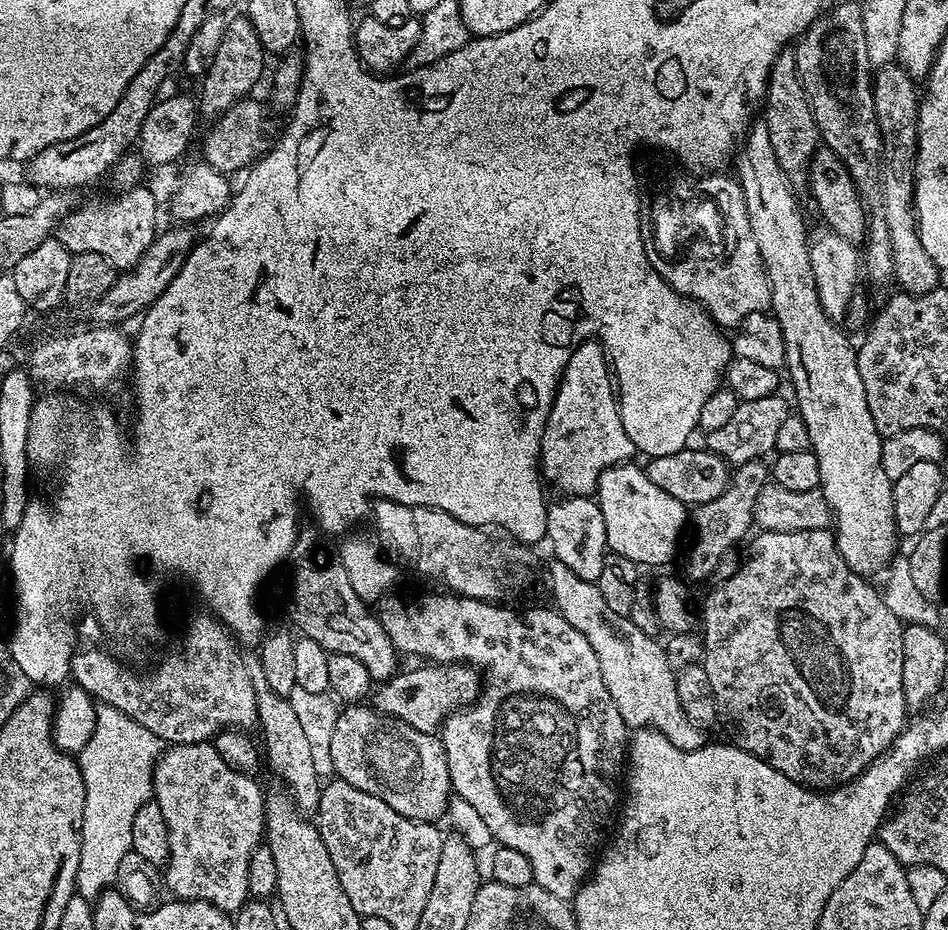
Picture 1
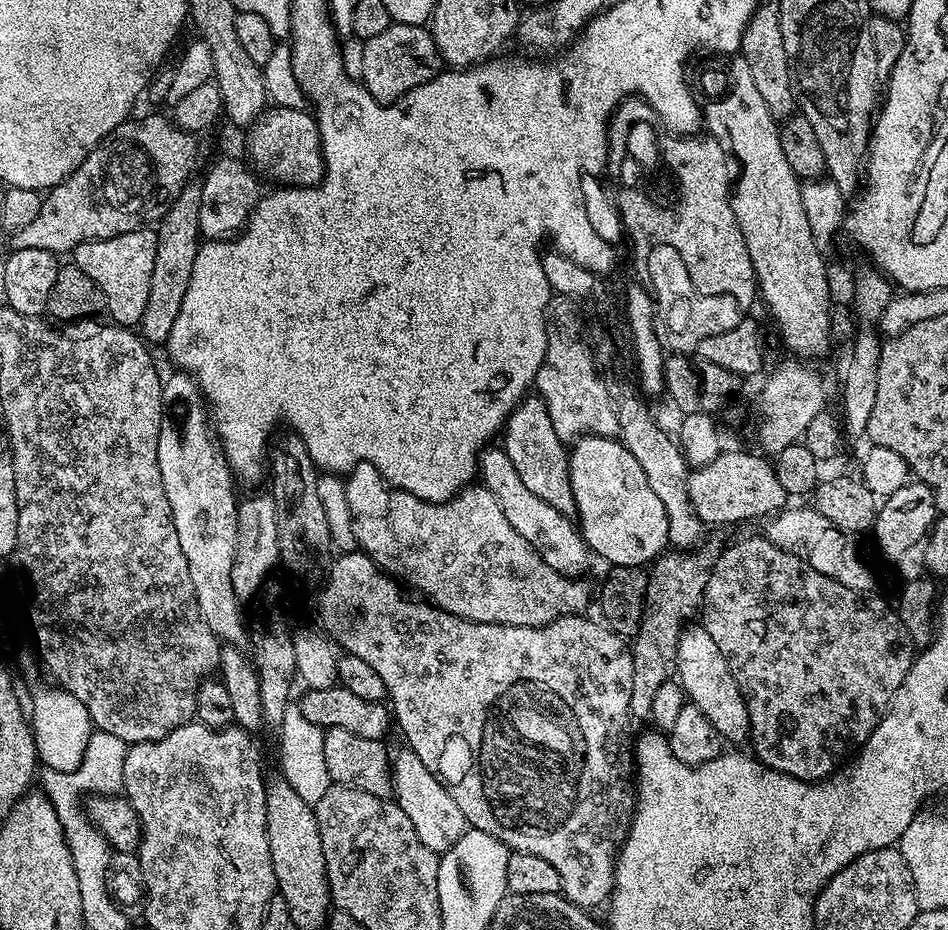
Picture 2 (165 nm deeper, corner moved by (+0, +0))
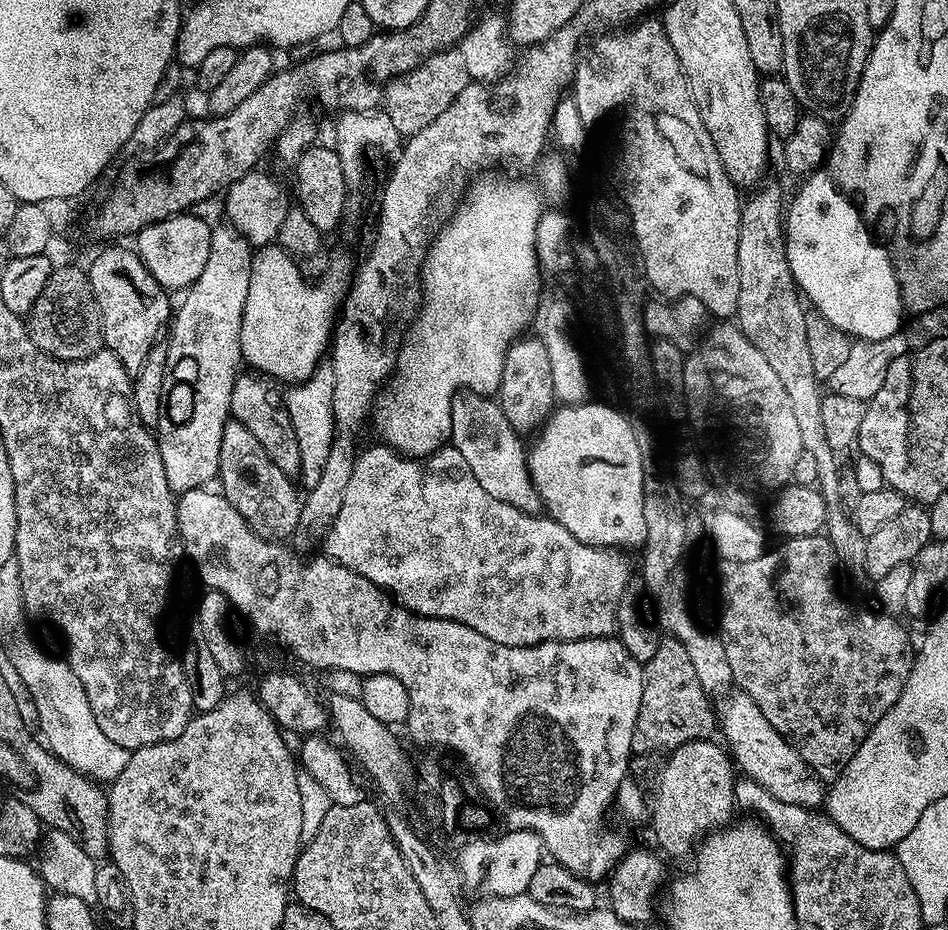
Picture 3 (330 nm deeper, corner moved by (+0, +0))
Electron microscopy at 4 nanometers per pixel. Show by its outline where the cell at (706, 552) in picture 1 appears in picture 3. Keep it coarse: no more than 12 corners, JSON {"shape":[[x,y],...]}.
{"shape":[[682,642],[643,666],[633,753],[668,754],[717,731]]}

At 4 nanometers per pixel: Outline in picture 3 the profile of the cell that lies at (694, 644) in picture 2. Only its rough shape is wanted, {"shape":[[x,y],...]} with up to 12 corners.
{"shape":[[729,691],[718,732],[735,767],[778,802],[819,809],[825,781]]}

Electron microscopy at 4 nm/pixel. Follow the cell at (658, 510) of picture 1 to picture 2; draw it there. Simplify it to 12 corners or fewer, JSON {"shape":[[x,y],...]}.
{"shape":[[627,446],[568,453],[578,531],[609,565],[669,547],[666,508]]}

